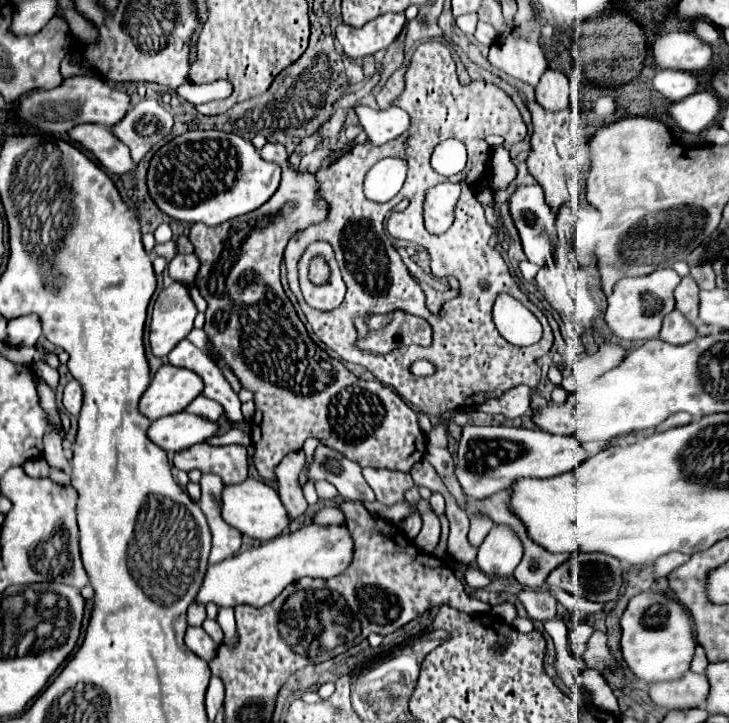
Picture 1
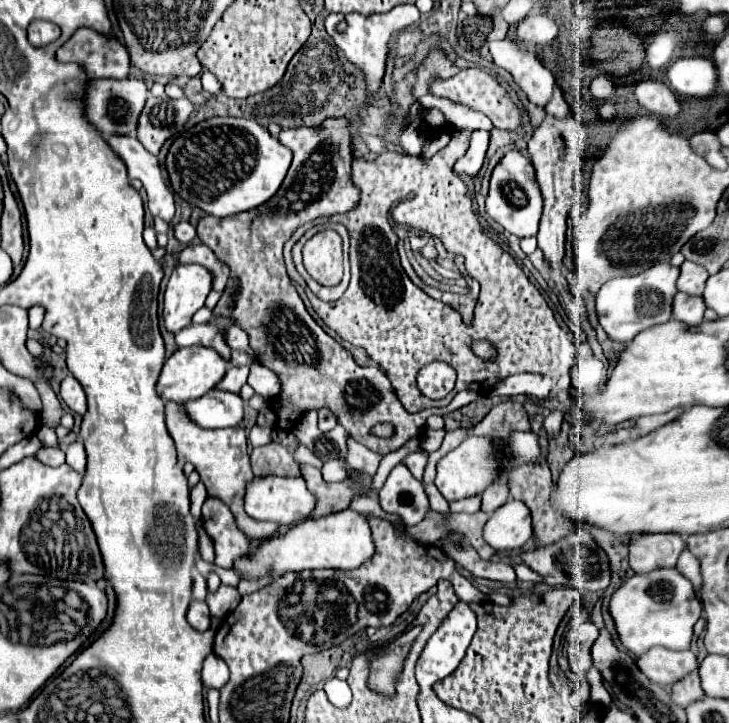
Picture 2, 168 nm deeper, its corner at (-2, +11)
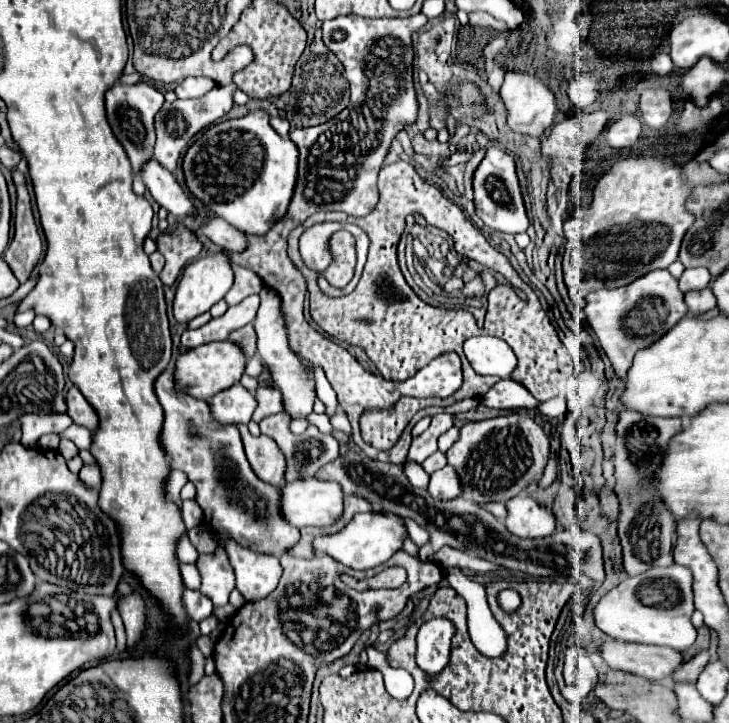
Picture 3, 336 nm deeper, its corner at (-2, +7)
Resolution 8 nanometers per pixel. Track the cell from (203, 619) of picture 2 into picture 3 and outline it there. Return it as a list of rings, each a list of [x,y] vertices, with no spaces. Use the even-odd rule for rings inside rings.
[[[185,589],[185,593],[183,593],[183,603],[185,603],[185,609],[187,609],[189,617],[195,619],[197,623],[203,621],[205,617],[209,617],[211,611],[213,611],[213,603],[211,603],[211,599],[205,597],[201,591]]]

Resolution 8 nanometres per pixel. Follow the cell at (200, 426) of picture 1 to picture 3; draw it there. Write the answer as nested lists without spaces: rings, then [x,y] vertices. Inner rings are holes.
[[[241,383],[233,385],[231,389],[223,389],[223,393],[217,393],[211,399],[211,411],[215,413],[215,419],[223,423],[249,423],[255,409],[255,393],[245,389]]]

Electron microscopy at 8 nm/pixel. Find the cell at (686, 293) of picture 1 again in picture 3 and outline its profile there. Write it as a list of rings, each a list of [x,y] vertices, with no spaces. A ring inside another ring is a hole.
[[[695,267],[695,269],[685,269],[681,279],[679,279],[679,289],[683,293],[693,291],[693,289],[703,289],[711,283],[711,275],[707,269],[703,267]]]

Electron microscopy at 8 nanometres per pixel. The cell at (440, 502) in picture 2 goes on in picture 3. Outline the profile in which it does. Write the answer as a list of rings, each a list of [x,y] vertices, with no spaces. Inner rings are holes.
[[[405,461],[405,463],[403,463],[403,471],[405,471],[405,475],[407,475],[407,479],[411,481],[413,487],[421,487],[421,489],[427,487],[429,475],[425,473],[425,469],[423,469],[419,463],[415,463],[415,461],[407,463],[407,461]]]

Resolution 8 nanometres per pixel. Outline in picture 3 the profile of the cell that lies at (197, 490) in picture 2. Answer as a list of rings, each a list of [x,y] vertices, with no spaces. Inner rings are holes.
[[[195,499],[183,501],[181,515],[183,515],[183,521],[185,521],[187,529],[193,529],[193,527],[197,527],[203,521],[203,509],[199,509],[199,503]]]

